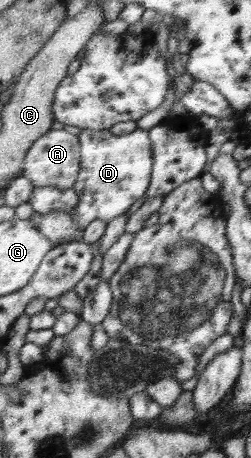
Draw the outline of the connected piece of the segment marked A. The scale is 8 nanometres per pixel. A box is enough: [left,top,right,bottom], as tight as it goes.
[24,129,80,190]

